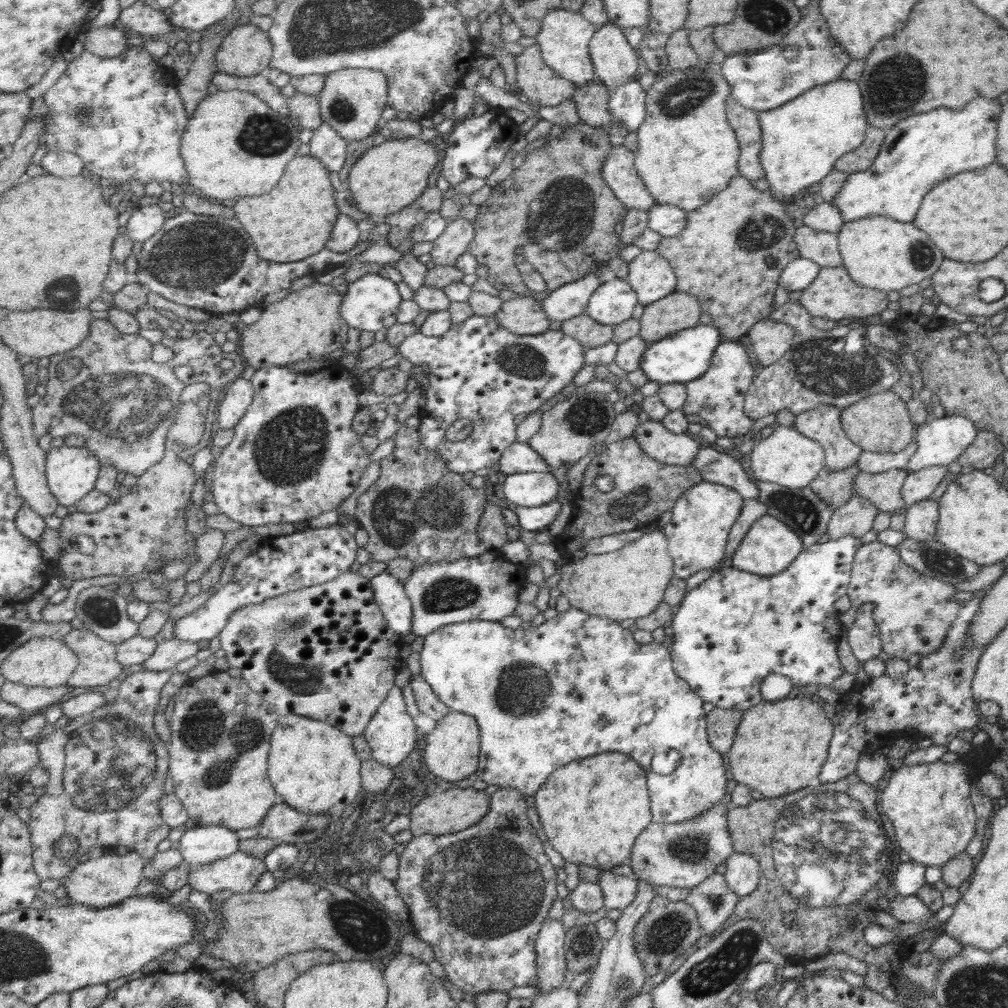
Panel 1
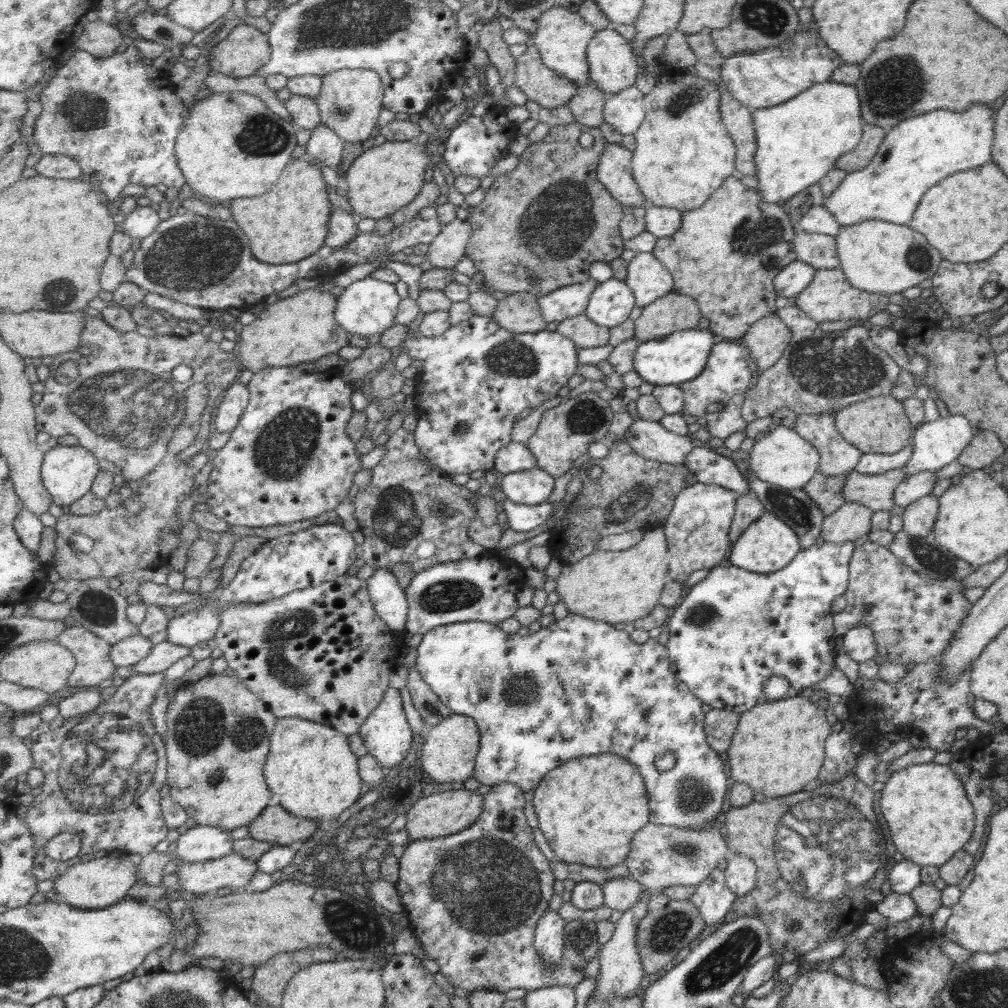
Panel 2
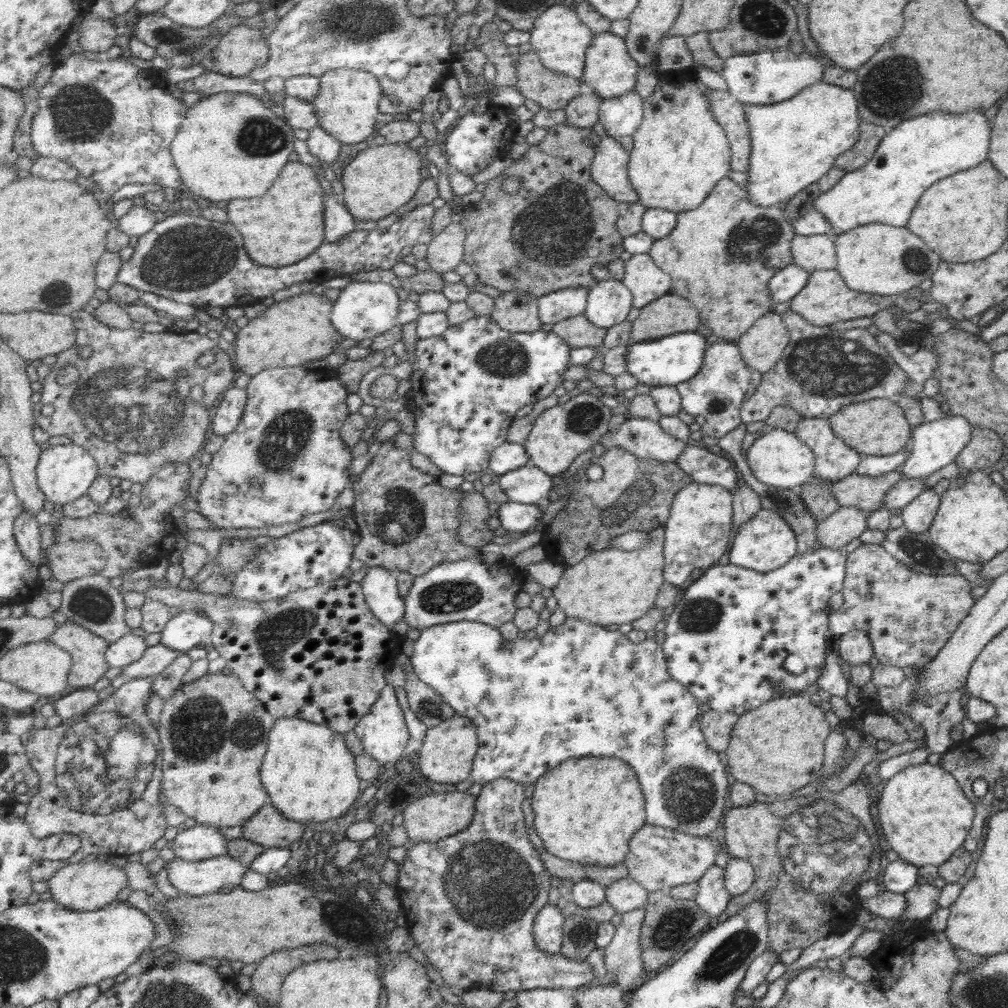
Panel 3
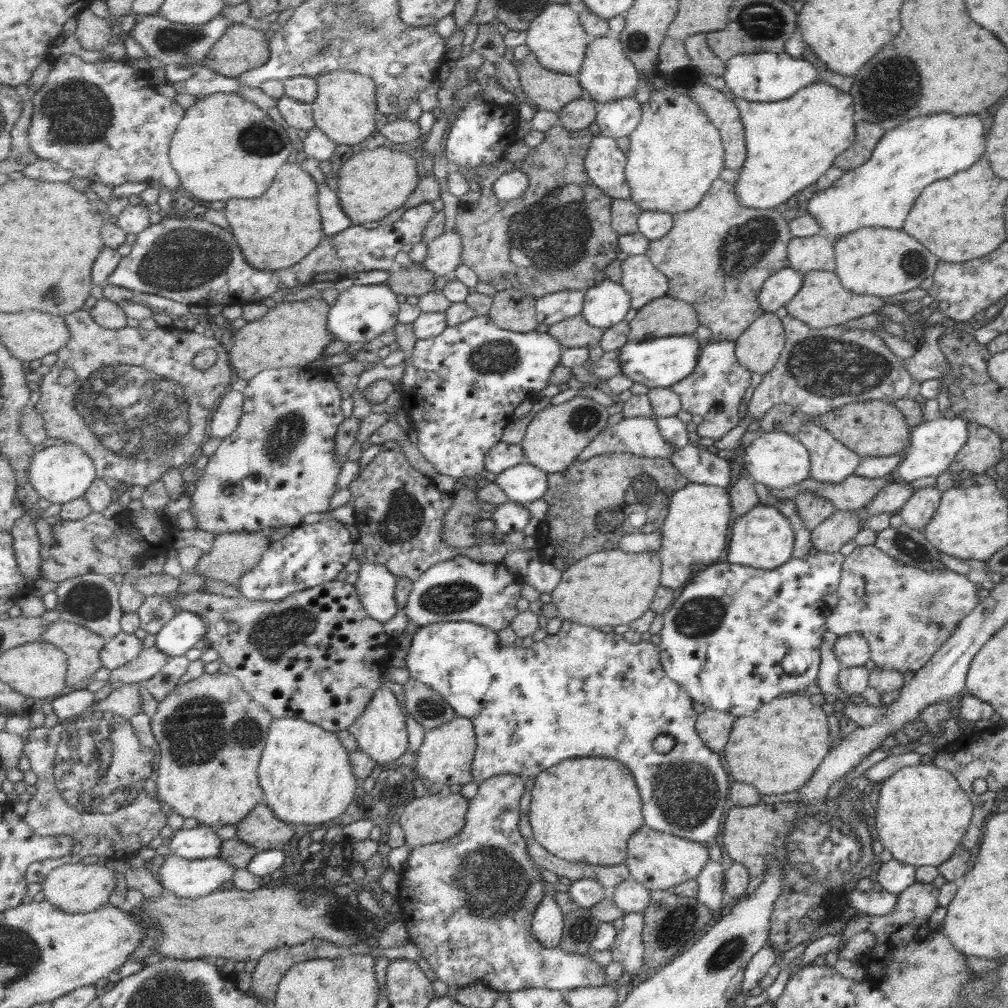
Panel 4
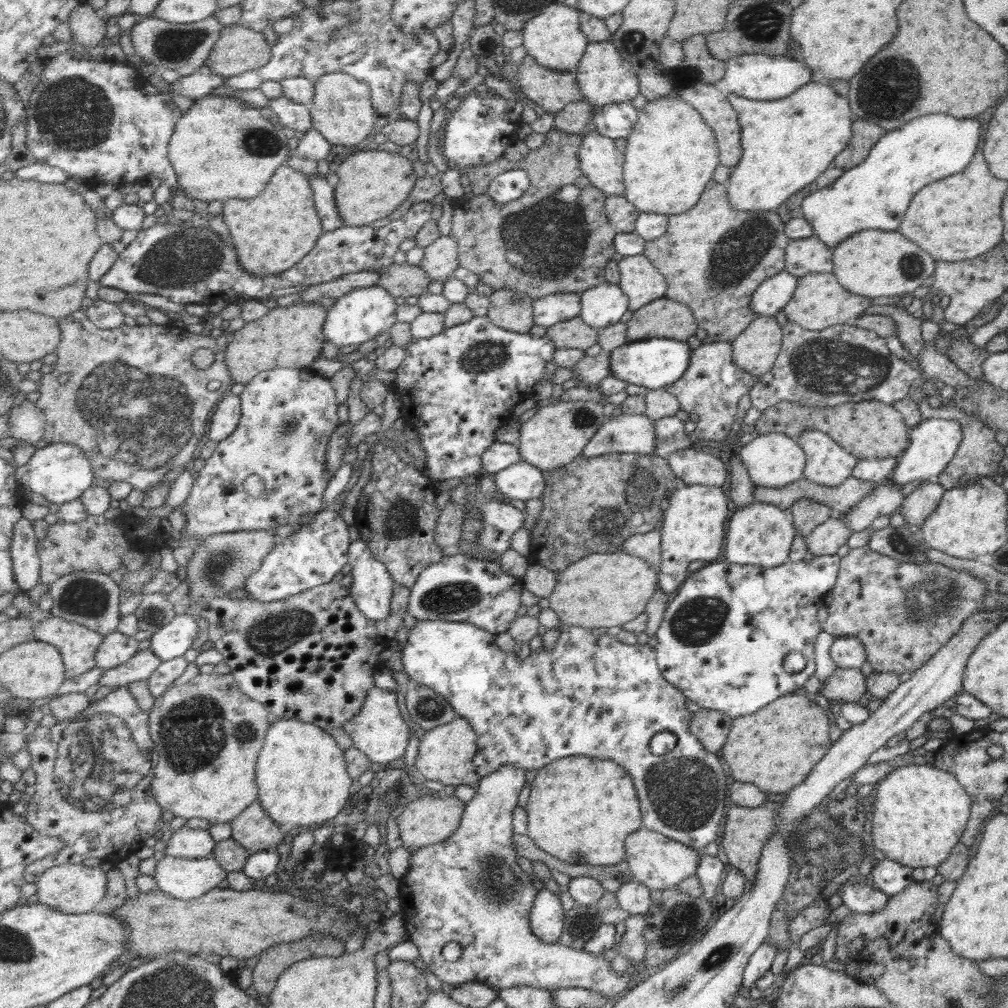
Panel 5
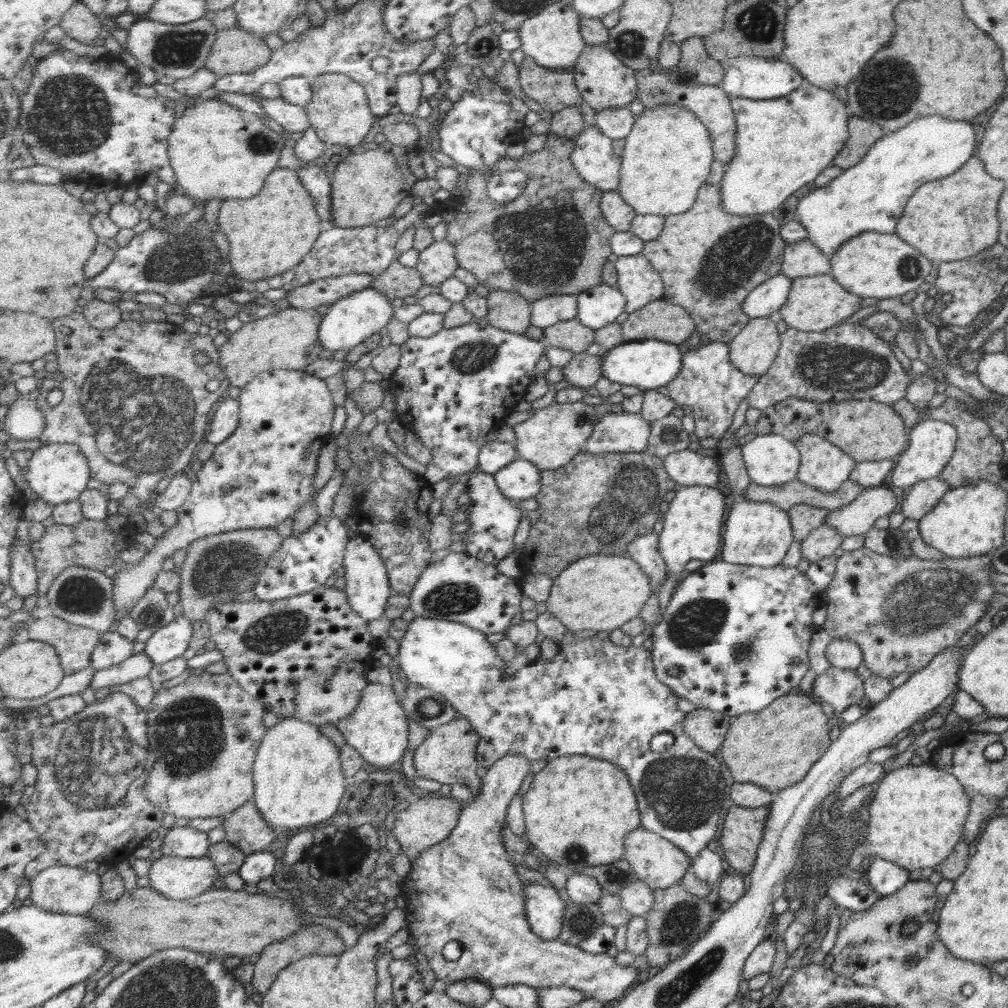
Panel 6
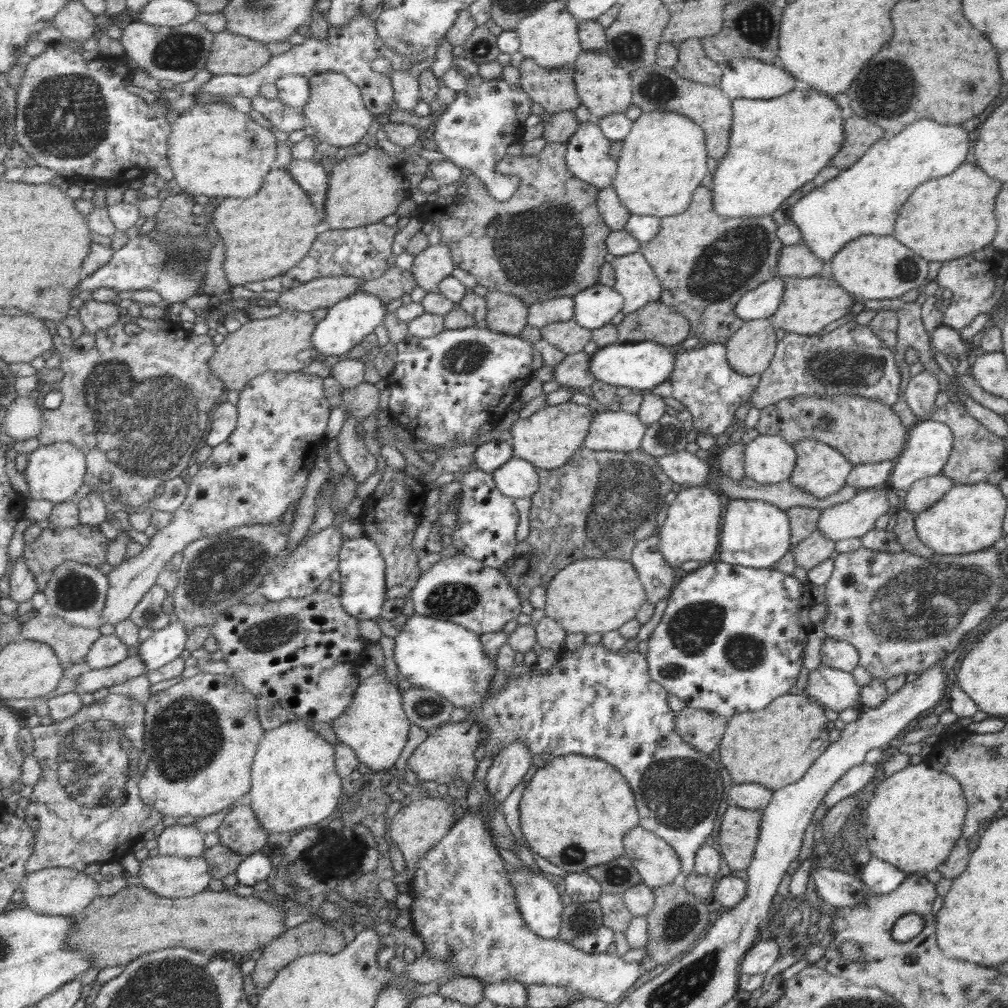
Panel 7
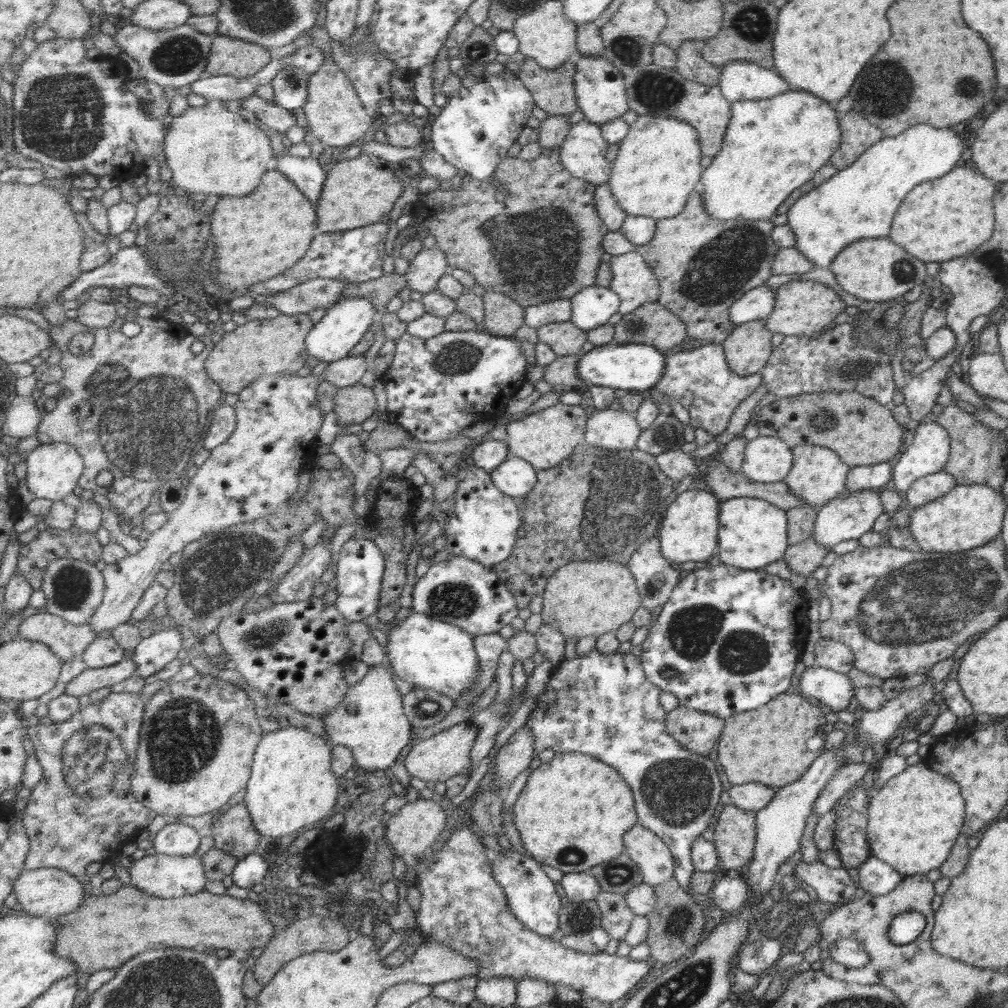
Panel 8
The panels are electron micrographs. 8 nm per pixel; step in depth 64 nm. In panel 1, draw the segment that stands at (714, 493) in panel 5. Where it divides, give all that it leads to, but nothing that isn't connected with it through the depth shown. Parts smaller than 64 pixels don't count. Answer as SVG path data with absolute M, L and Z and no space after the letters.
M703 480L691 486L679 498L671 510L671 521L660 528L666 534L671 557L675 561L675 577L687 580L697 570L713 568L721 560L730 534L729 528L734 525L735 518L739 517L742 505L743 498L738 491Z

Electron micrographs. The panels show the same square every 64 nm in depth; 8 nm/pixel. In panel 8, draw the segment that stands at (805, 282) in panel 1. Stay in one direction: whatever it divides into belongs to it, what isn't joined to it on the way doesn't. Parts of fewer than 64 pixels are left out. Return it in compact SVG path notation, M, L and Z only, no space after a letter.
M757 286L743 293L729 308L730 320L736 325L749 321L761 321L771 314L775 304L775 292L769 286Z

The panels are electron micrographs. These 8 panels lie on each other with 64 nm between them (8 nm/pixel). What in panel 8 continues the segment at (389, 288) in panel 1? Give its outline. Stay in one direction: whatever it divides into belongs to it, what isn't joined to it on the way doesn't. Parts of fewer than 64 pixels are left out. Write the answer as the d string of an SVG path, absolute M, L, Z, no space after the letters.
M367 297L343 299L343 301L335 303L331 308L326 309L326 314L315 324L307 336L306 354L328 363L349 356L351 350L363 340L363 336L370 332L371 326L375 324L377 313L377 307Z

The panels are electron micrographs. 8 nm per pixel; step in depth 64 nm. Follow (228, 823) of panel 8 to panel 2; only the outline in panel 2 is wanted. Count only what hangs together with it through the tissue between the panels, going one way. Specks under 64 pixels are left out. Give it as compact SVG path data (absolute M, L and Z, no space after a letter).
M274 802L248 827L249 834L254 839L290 846L292 842L299 842L299 839L311 838L319 830L321 821L323 820L297 817L283 805Z

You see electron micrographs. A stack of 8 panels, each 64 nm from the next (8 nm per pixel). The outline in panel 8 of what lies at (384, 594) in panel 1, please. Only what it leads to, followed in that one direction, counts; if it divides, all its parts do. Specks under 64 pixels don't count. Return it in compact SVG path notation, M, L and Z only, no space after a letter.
M355 536L340 549L336 566L337 608L352 622L365 621L365 618L378 614L381 608L381 582L385 572L383 551L374 540Z

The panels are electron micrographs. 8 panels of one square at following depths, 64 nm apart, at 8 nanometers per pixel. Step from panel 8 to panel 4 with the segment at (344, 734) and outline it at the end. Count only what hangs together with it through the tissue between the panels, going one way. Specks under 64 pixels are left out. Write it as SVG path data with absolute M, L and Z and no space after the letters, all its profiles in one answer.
M381 688L374 697L372 704L367 706L367 710L349 726L349 731L355 735L359 750L369 754L378 764L391 764L391 762L401 758L403 754L409 752L410 735L406 717L399 704L397 696L391 688Z

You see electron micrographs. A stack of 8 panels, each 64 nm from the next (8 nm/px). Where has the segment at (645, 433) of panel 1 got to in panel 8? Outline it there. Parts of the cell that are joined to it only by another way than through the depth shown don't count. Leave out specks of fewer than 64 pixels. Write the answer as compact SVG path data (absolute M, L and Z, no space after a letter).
M594 409L587 422L585 443L609 450L635 450L644 431L636 413L625 409Z

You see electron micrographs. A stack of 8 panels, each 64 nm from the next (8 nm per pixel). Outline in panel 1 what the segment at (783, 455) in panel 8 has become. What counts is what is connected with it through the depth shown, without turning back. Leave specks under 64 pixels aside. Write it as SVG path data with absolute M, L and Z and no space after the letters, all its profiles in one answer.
M777 426L772 433L755 444L749 458L749 470L756 480L772 482L785 488L807 487L809 482L823 469L823 447L802 434L792 426Z

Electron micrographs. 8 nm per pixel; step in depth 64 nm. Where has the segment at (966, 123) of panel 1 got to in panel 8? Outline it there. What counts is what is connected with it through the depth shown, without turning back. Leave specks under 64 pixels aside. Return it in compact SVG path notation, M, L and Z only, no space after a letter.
M915 124L896 137L883 137L869 146L848 168L838 171L817 188L811 188L811 192L800 196L789 208L787 225L795 235L793 247L805 255L813 266L829 268L835 255L845 248L845 245L862 238L887 237L896 209L907 196L907 192L919 182L939 178L958 166L965 147L953 130L939 130L929 124Z

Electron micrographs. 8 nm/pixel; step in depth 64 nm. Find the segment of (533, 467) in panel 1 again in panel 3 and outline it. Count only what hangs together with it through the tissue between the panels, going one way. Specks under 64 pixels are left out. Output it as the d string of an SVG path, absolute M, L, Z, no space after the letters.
M509 440L499 446L498 449L495 449L489 462L489 471L499 476L507 474L507 472L511 472L511 470L517 470L517 468L523 468L523 466L532 464L531 455L527 453L525 445L517 444Z

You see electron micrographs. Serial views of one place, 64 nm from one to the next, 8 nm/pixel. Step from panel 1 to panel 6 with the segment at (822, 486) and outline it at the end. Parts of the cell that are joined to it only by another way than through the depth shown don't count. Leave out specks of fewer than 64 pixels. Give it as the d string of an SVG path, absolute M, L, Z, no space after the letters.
M797 503L787 509L793 541L803 540L814 528L823 523L827 512L826 508L803 503Z

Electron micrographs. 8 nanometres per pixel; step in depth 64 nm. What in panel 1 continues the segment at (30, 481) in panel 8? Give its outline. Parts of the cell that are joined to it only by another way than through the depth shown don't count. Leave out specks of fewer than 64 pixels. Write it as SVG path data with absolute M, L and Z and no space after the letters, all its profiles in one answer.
M63 445L47 452L47 482L59 504L75 506L92 490L102 470L101 462L87 447Z

